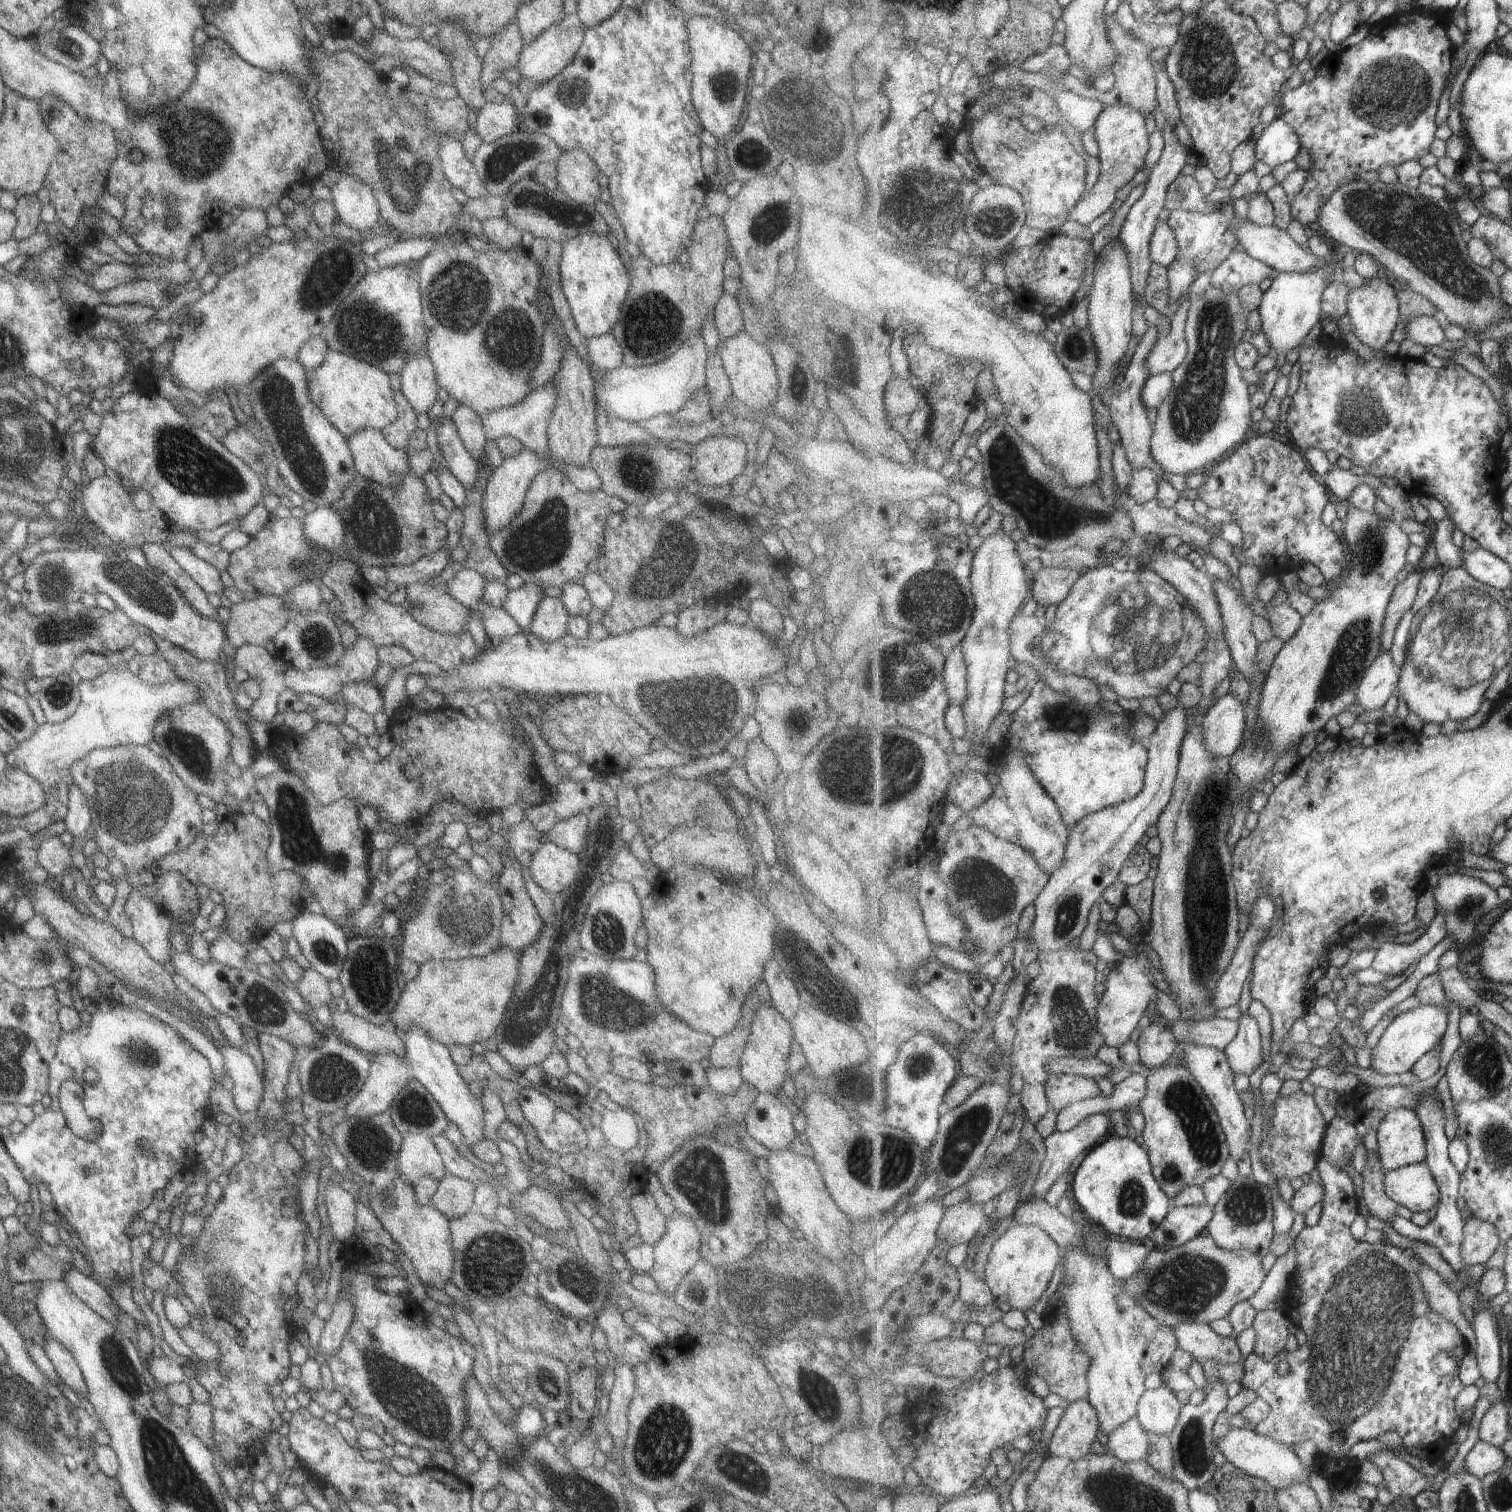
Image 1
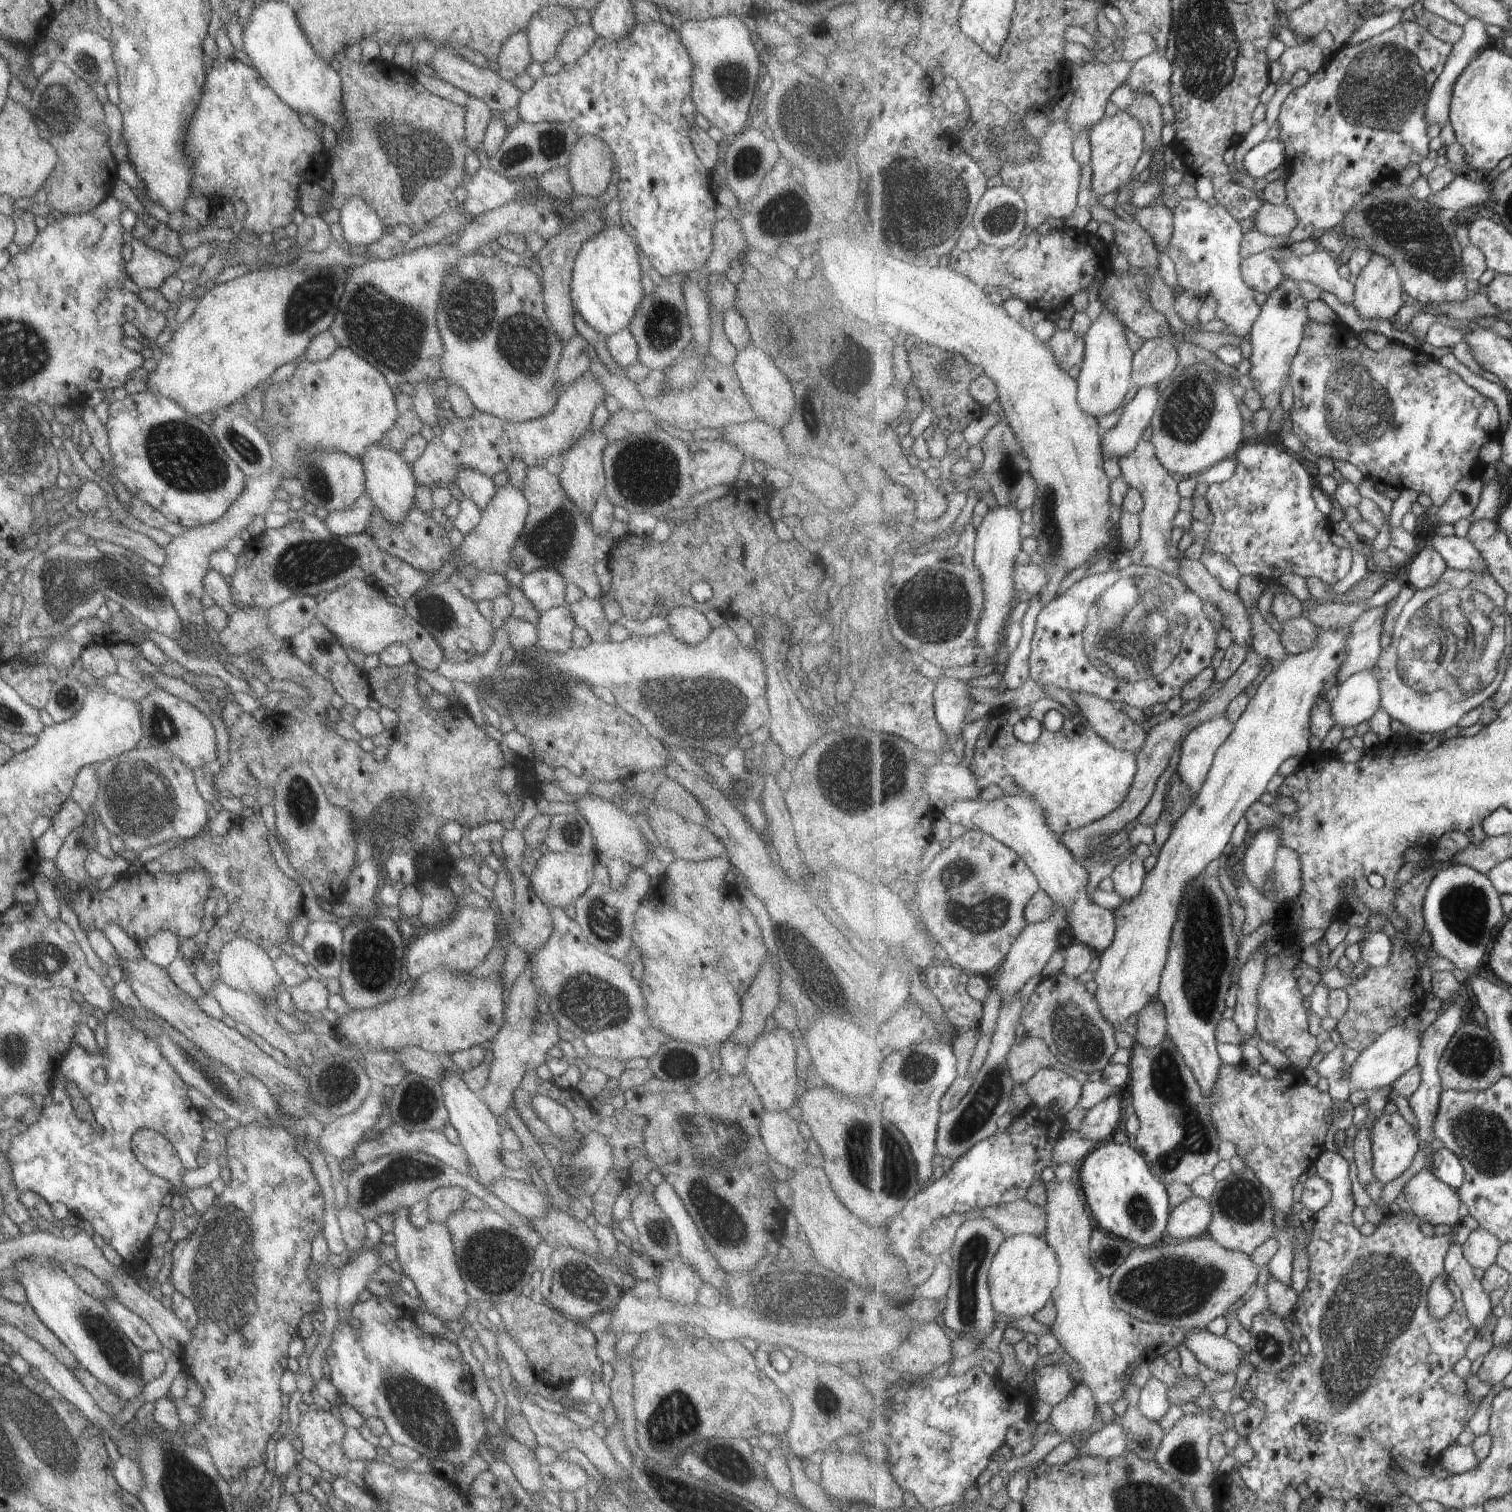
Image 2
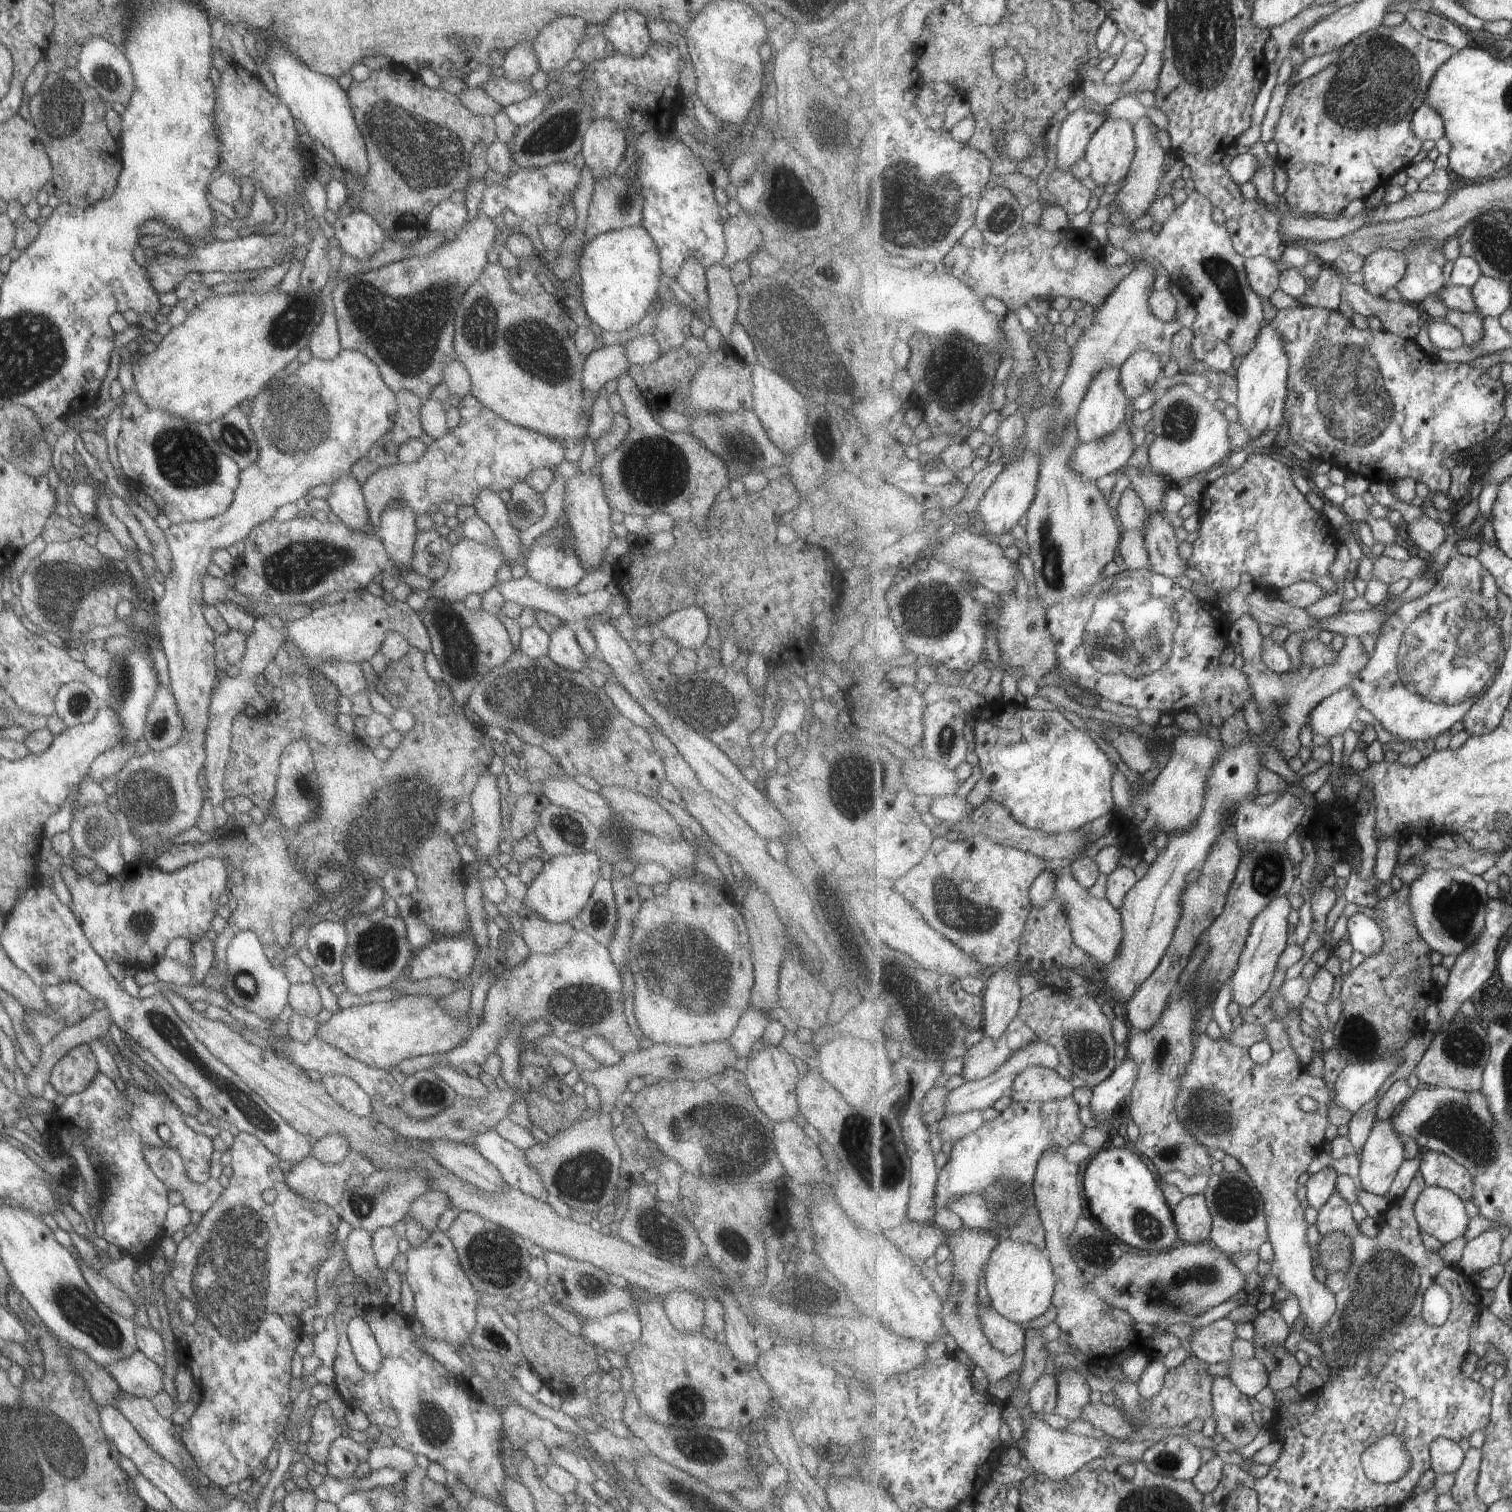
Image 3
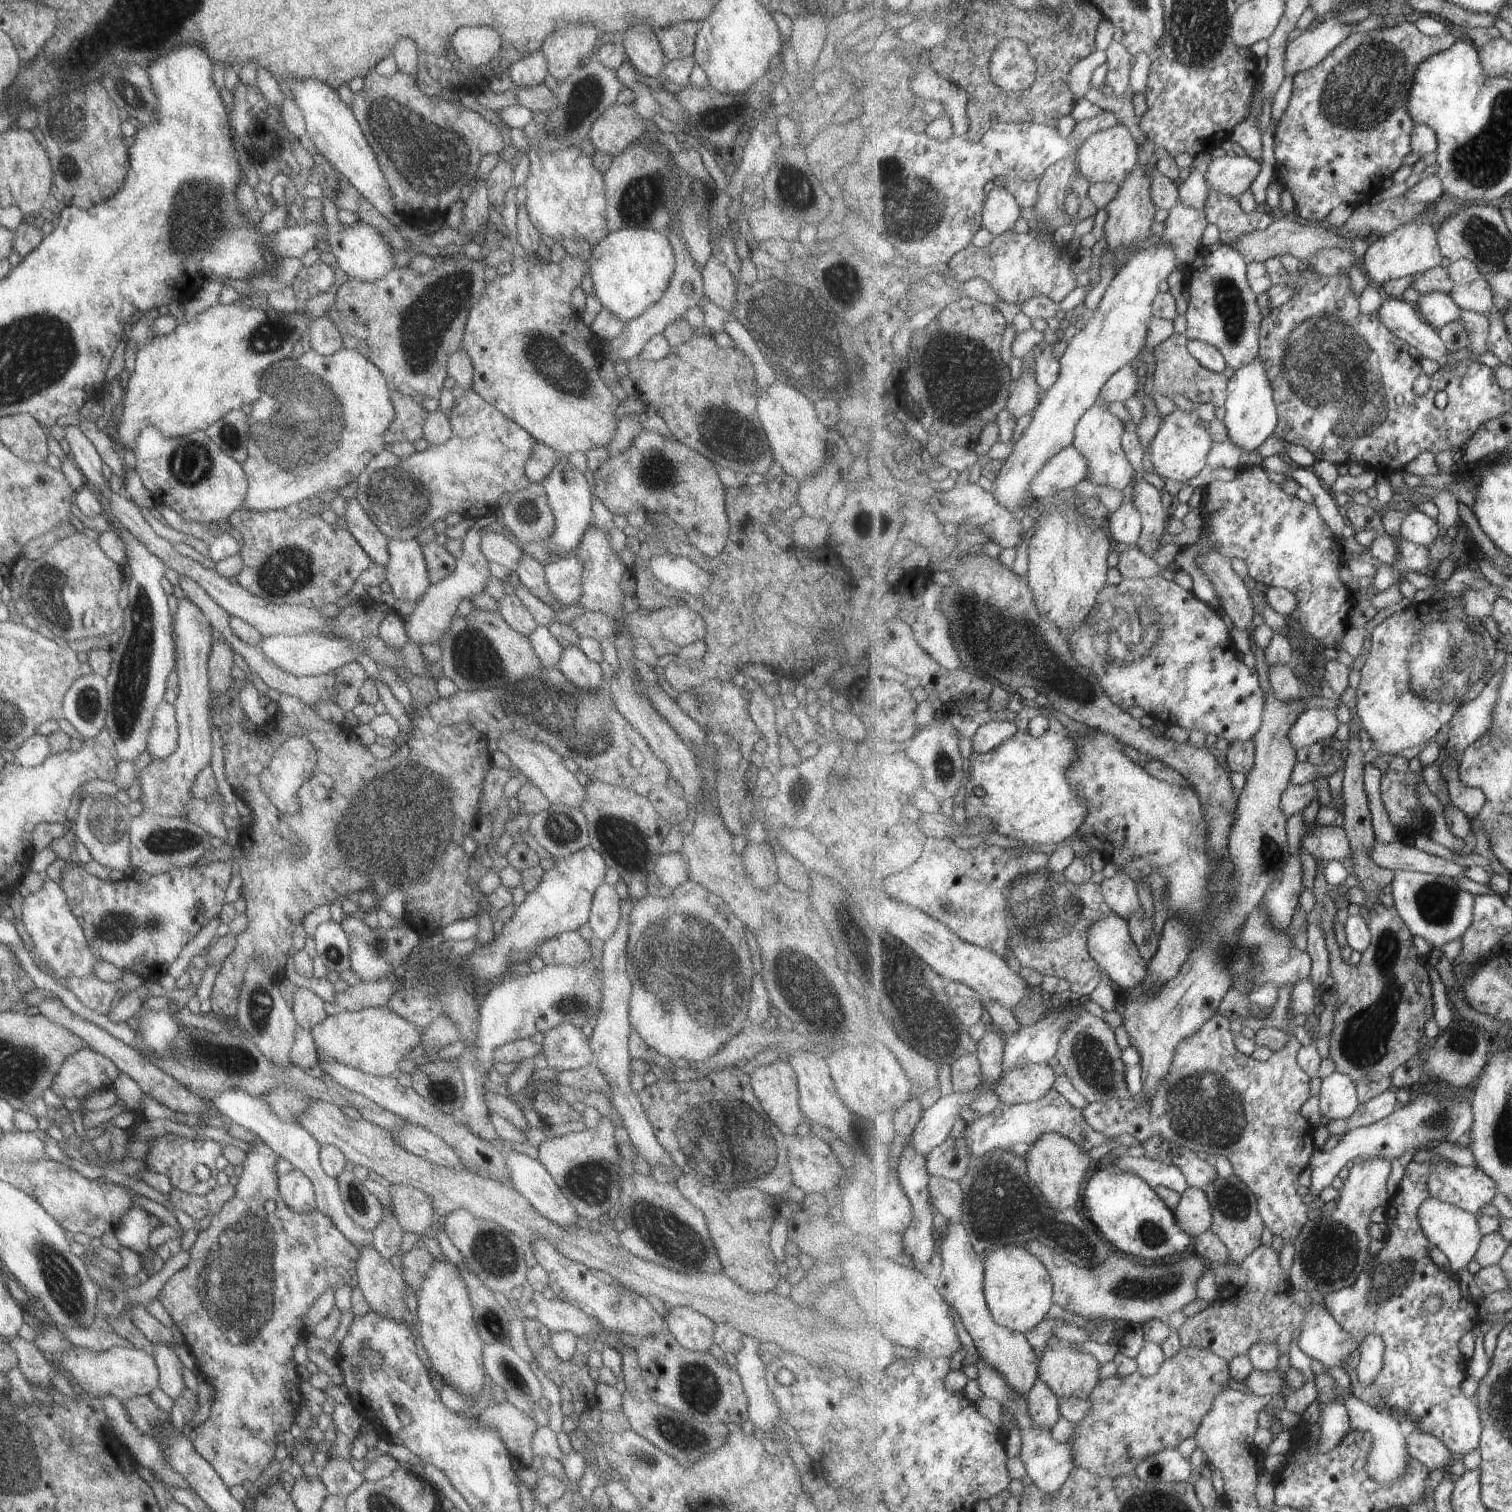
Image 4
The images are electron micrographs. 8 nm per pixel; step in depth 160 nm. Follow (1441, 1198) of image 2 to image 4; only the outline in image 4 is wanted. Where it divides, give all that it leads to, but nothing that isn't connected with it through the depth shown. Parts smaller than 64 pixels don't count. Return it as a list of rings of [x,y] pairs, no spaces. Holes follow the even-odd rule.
[[[1433,1196],[1421,1205],[1419,1213],[1421,1226],[1428,1235],[1430,1243],[1445,1254],[1454,1272],[1467,1268],[1467,1264],[1475,1259],[1484,1237],[1478,1223],[1478,1216],[1452,1204],[1444,1203]]]

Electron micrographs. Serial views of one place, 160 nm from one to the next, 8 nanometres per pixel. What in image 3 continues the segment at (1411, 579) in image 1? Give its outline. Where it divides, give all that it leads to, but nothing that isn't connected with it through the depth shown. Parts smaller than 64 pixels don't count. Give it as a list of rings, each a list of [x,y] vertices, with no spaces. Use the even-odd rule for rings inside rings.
[[[1243,615],[1230,625],[1227,636],[1230,644],[1240,644],[1244,664],[1241,670],[1248,675],[1254,690],[1254,702],[1265,728],[1270,726],[1268,717],[1272,709],[1280,711],[1281,727],[1275,727],[1272,732],[1276,736],[1276,748],[1280,751],[1285,762],[1293,760],[1300,753],[1301,740],[1299,734],[1303,726],[1309,722],[1311,711],[1319,706],[1326,698],[1349,687],[1352,678],[1369,662],[1370,656],[1365,654],[1361,640],[1345,638],[1343,648],[1338,652],[1337,660],[1332,665],[1321,668],[1300,667],[1291,673],[1279,674],[1273,672],[1264,662],[1264,640],[1261,634],[1261,623],[1253,615]]]

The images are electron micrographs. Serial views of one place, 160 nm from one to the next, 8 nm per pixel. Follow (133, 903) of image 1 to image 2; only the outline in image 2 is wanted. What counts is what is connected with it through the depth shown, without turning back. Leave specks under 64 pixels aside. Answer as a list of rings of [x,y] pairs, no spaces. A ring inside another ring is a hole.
[[[160,930],[137,941],[143,958],[164,969],[179,954],[180,943],[178,936],[168,930]]]

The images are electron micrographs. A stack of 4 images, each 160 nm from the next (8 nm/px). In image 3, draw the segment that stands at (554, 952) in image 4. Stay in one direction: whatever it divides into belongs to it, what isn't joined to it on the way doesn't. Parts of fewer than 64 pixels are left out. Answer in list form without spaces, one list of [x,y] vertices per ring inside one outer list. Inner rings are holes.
[[[523,902],[515,903],[514,907],[521,923],[520,937],[529,953],[552,953],[572,938],[575,929],[571,927],[571,923],[565,921],[553,924],[544,921],[525,907]]]

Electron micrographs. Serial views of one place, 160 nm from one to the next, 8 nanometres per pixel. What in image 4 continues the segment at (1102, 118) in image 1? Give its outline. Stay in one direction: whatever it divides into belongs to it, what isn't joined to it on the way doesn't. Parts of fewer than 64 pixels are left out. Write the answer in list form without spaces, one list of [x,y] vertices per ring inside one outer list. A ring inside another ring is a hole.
[[[1119,123],[1109,130],[1093,134],[1077,151],[1077,172],[1087,178],[1090,183],[1111,182],[1119,185],[1136,168],[1140,158],[1140,146],[1135,135],[1128,126]]]

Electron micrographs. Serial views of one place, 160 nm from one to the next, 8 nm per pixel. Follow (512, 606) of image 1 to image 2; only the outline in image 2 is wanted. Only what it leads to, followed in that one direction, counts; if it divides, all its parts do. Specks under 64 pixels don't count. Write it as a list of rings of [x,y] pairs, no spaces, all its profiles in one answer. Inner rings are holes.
[[[537,569],[524,574],[518,588],[541,613],[549,607],[565,605],[565,585],[566,580],[553,569]]]

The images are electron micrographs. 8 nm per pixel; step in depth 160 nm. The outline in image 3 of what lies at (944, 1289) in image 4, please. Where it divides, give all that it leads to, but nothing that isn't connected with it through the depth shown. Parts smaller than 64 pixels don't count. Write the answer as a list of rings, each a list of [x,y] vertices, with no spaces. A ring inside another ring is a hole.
[[[979,1305],[978,1315],[991,1346],[1005,1354],[1025,1350],[1025,1328],[1000,1315],[991,1306]]]

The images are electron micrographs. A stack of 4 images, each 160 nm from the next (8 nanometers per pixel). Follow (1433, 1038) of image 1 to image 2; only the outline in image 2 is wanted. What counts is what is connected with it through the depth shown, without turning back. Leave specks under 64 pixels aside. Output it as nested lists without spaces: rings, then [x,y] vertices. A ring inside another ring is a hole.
[[[1397,1025],[1384,1032],[1367,1050],[1364,1050],[1350,1065],[1350,1081],[1353,1090],[1364,1090],[1368,1095],[1385,1086],[1391,1088],[1392,1084],[1401,1078],[1414,1066],[1419,1066],[1422,1034],[1413,1034],[1403,1025]]]

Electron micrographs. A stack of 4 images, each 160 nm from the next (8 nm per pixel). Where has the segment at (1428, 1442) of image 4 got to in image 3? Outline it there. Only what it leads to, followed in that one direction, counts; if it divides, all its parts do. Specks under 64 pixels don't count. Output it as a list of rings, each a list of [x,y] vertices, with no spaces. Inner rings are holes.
[[[1441,1437],[1436,1438],[1430,1446],[1432,1456],[1432,1470],[1436,1474],[1455,1474],[1464,1464],[1466,1452],[1458,1443],[1451,1439]]]

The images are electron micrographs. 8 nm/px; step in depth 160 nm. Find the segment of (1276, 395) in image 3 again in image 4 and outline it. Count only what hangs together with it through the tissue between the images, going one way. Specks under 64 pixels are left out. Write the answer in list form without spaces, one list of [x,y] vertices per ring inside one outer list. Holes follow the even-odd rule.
[[[1259,356],[1250,365],[1239,369],[1228,380],[1228,391],[1223,420],[1227,425],[1231,442],[1250,454],[1275,434],[1280,422],[1279,407],[1272,382],[1269,380],[1267,362]]]

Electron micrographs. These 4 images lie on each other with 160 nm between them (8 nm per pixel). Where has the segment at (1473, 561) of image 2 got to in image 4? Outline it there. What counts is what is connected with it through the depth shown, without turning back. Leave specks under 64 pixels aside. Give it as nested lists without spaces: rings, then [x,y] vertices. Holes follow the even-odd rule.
[[[1411,510],[1400,526],[1400,534],[1406,540],[1426,547],[1431,547],[1432,542],[1441,536],[1441,532],[1440,524],[1435,519],[1418,510]]]

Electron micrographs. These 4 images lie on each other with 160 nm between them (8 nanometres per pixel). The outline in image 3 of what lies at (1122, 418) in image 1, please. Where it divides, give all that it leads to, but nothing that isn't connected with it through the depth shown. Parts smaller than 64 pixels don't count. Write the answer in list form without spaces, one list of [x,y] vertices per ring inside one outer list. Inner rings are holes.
[[[1125,466],[1126,475],[1131,479],[1131,487],[1133,487],[1145,503],[1148,510],[1148,518],[1159,511],[1164,515],[1163,511],[1163,492],[1166,488],[1175,486],[1168,478],[1157,473],[1153,468],[1146,472],[1141,472],[1130,466]]]

